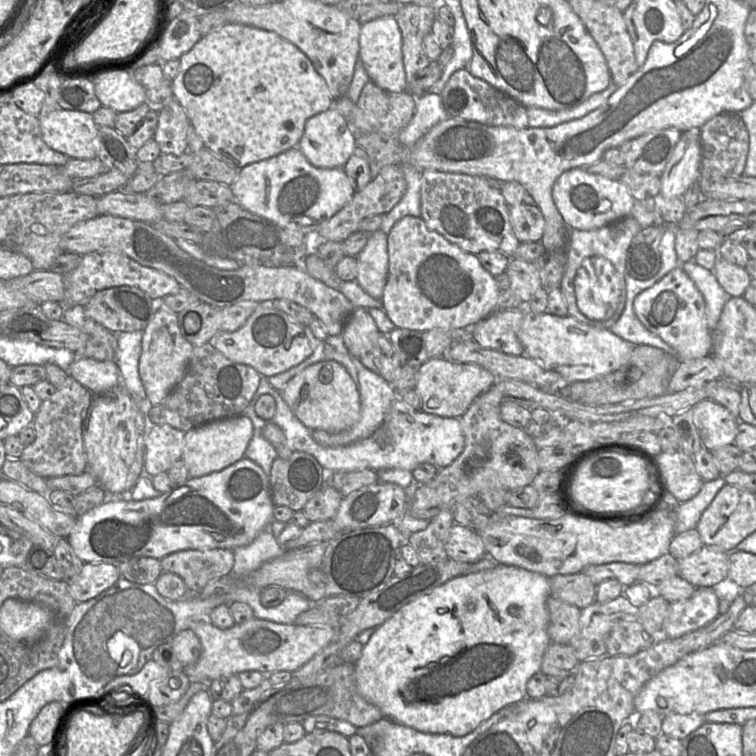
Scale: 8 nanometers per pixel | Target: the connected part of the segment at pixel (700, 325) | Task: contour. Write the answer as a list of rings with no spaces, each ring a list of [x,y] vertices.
[[[676,267],[656,284],[640,292],[634,299],[633,308],[640,322],[669,344],[679,359],[690,360],[712,354],[712,332],[707,325],[704,298],[682,267]]]

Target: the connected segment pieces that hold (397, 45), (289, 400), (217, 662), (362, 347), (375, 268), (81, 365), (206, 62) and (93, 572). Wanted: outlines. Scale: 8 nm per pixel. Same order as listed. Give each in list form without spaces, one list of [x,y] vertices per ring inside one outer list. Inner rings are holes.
[[[383,16],[362,24],[359,36],[359,59],[362,61],[370,81],[379,88],[392,93],[406,91],[402,34],[395,16]]]
[[[334,360],[306,367],[286,384],[281,395],[295,416],[310,430],[340,432],[352,427],[360,418],[358,386],[346,368]]]
[[[255,617],[229,629],[217,628],[208,620],[195,623],[189,629],[199,638],[202,653],[195,664],[181,670],[191,680],[199,681],[217,680],[245,671],[258,671],[265,676],[279,671],[294,673],[336,637],[335,628],[328,625],[280,624]]]
[[[356,307],[341,335],[349,353],[360,358],[372,347],[379,330],[369,311],[364,307]]]
[[[381,229],[372,232],[365,247],[356,258],[358,273],[355,281],[371,297],[381,299],[388,277],[387,234]]]
[[[78,356],[68,370],[69,375],[92,394],[112,389],[122,381],[114,360],[99,361]]]
[[[225,23],[220,28],[202,36],[188,52],[184,53],[179,58],[179,61],[180,66],[178,73],[174,79],[171,80],[172,96],[185,110],[190,124],[203,141],[204,146],[236,170],[240,170],[254,162],[276,156],[293,147],[297,147],[304,133],[306,121],[314,115],[333,107],[335,101],[329,92],[326,81],[315,70],[309,58],[300,49],[275,32],[266,31],[253,26],[239,23]]]
[[[84,563],[78,576],[70,581],[69,593],[76,603],[88,601],[112,587],[121,574],[117,565]]]

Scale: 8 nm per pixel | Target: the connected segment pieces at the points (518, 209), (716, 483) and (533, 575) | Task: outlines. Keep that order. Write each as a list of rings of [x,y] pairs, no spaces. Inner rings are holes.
[[[524,202],[509,207],[511,224],[521,242],[540,241],[545,230],[543,214],[536,204]]]
[[[724,477],[704,482],[699,493],[692,499],[680,503],[675,509],[674,533],[679,534],[696,528],[701,515],[726,484]]]
[[[497,564],[491,569],[478,571],[478,572],[465,573],[463,575],[460,575],[460,576],[457,576],[457,577],[454,577],[448,580],[447,582],[431,590],[429,593],[423,596],[420,596],[417,599],[401,607],[390,618],[388,618],[383,624],[381,624],[379,627],[375,629],[369,641],[367,642],[367,644],[363,646],[361,657],[355,663],[356,684],[357,684],[358,692],[366,701],[377,706],[382,712],[384,718],[388,718],[390,720],[393,720],[405,726],[411,727],[417,731],[420,731],[423,733],[446,733],[446,734],[451,734],[454,736],[462,736],[462,735],[469,733],[470,731],[475,729],[480,723],[487,720],[489,717],[491,717],[494,713],[498,712],[502,708],[518,703],[521,700],[526,698],[527,682],[535,673],[540,671],[543,655],[546,649],[548,648],[548,646],[552,642],[547,633],[549,615],[548,615],[548,611],[546,608],[546,600],[549,596],[550,596],[550,584],[549,584],[548,577],[540,573],[537,573],[537,572],[529,571],[529,570],[511,566],[511,565]],[[512,608],[517,609],[517,612],[515,614],[512,613],[511,611]]]

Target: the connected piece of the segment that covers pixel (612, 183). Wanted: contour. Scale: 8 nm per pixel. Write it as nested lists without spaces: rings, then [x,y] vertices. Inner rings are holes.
[[[577,167],[562,172],[552,188],[553,201],[570,229],[592,230],[631,215],[635,199],[626,184]]]

